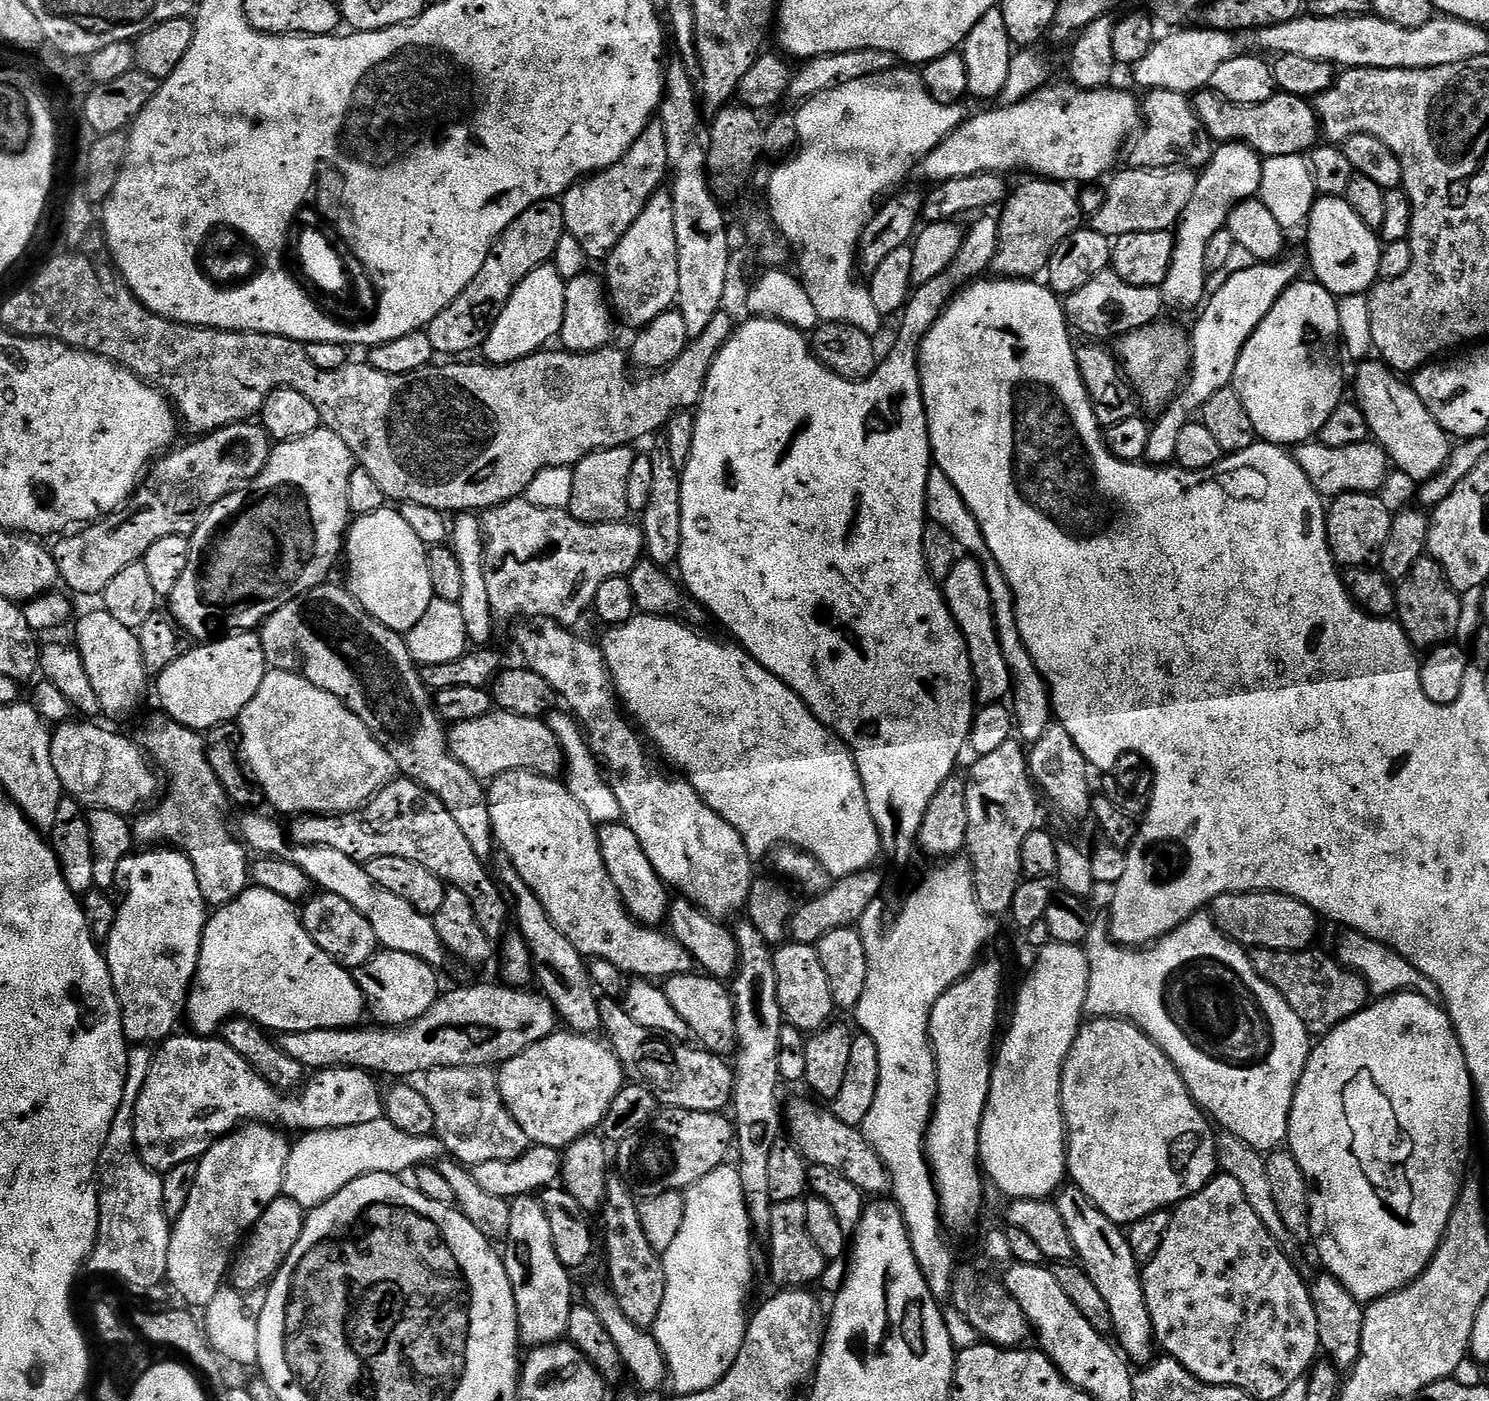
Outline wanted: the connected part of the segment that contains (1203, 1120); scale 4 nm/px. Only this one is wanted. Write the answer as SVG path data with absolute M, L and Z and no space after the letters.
M1092 1018L1081 1027L1062 1070L1060 1109L1066 1129L1067 1175L1118 1225L1130 1226L1146 1214L1171 1209L1217 1175L1218 1136L1212 1133L1209 1117L1188 1093L1170 1058L1131 1020Z

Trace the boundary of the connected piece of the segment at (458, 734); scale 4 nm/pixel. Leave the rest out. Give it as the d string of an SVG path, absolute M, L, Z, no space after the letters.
M493 710L482 718L451 725L447 733L448 748L454 758L458 758L470 774L485 782L507 772L537 772L540 776L556 778L565 771L562 746L554 730L540 718L522 718L518 714Z

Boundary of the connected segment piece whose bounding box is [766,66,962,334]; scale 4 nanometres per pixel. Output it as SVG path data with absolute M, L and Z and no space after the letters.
M900 66L891 72L834 86L803 101L797 108L800 109L795 109L794 115L800 143L791 158L773 167L766 191L768 208L772 211L771 223L793 249L800 251L798 276L814 302L819 319L848 323L860 331L876 334L882 323L880 311L874 306L867 287L852 277L852 271L855 273L858 268L860 236L874 215L874 205L885 195L883 192L887 188L895 189L895 184L906 179L908 172L910 176L920 160L960 125L961 105L942 106L942 102L934 102L921 73Z

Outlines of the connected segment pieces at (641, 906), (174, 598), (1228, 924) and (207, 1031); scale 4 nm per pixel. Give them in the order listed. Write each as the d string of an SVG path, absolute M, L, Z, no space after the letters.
M617 822L599 825L598 831L602 862L606 862L606 870L622 902L628 907L629 914L640 924L663 925L668 918L670 889L662 878L658 878L654 866L650 866L650 858L642 854L642 846L638 843L638 838L634 838L634 830L630 830L623 822Z
M321 426L318 430L314 430L314 434L306 434L306 438L279 441L269 451L268 461L262 470L262 474L258 474L258 478L254 478L244 487L226 494L226 498L219 500L200 519L200 525L192 533L186 571L182 574L182 578L178 578L178 586L174 586L170 597L170 603L172 603L170 615L176 621L181 633L188 635L189 632L194 638L193 641L207 642L221 634L235 634L245 630L259 629L264 620L270 618L270 614L274 614L274 610L286 606L286 602L290 602L294 598L306 594L312 588L325 583L331 577L328 575L331 574L336 559L339 556L341 559L346 548L346 533L350 527L350 513L346 502L346 494L348 493L348 479L353 467L354 461L350 446L346 446L346 442L342 442L342 438L338 438L338 434L334 434L329 428Z
M1227 892L1214 898L1210 915L1229 941L1245 944L1248 950L1265 948L1279 952L1302 952L1316 940L1318 913L1298 898L1277 892Z
M249 886L237 900L223 904L207 917L198 954L196 976L188 992L186 1024L198 1036L211 1037L219 1033L225 1020L244 1016L253 1024L272 1034L355 1028L366 1016L366 1005L360 984L349 969L334 962L310 934L306 934L293 901Z

